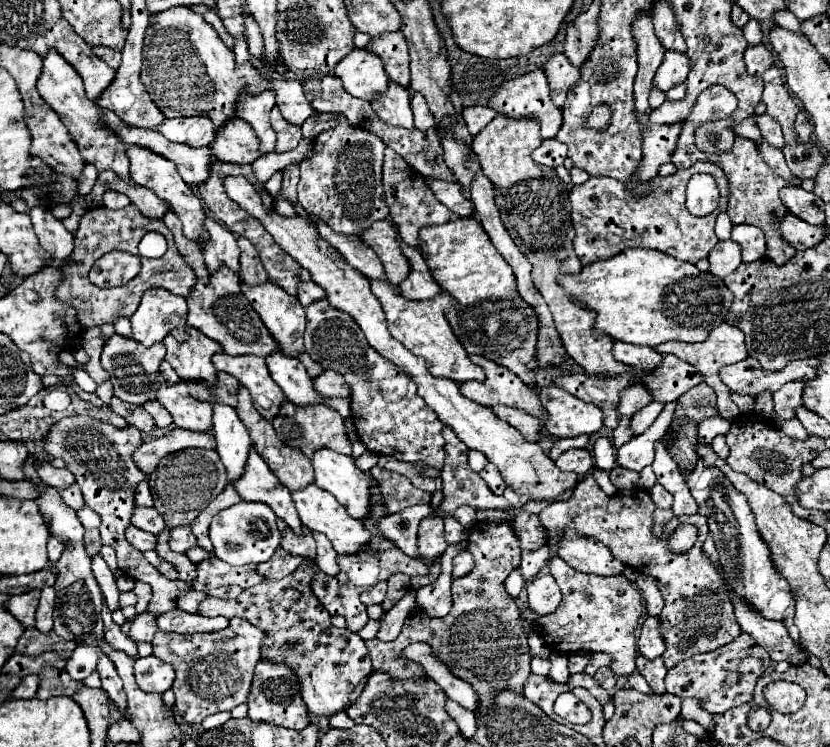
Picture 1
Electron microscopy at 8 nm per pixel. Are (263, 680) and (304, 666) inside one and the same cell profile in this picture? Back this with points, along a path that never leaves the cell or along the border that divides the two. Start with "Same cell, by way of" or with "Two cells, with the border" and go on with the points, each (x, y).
Two cells, with the border (261, 658), (289, 666), (289, 668), (294, 670), (294, 673), (297, 673), (302, 701), (305, 701), (309, 713)

